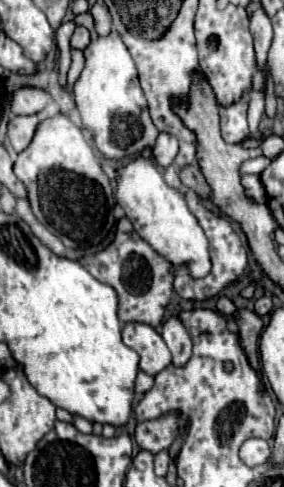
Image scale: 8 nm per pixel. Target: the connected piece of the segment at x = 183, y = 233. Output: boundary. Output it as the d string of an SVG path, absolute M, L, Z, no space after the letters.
M136 156L126 166L118 170L116 180L116 200L124 206L126 216L132 220L134 230L156 250L166 256L174 266L186 264L194 278L202 278L210 272L210 256L208 256L208 238L198 224L196 216L190 212L184 192L178 188L170 188L164 182L162 172L154 164L154 160Z

